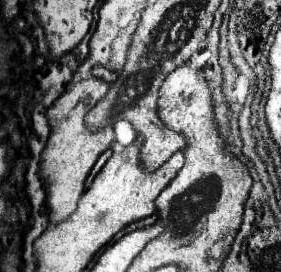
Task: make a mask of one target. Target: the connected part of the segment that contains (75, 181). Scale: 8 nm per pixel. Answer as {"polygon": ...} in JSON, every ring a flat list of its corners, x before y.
{"polygon":[[89,76,87,80,81,80,77,84,71,84,65,94,47,110,49,124,51,124,51,136,47,140,47,150,41,160,45,168,41,168,41,176,45,178,49,190,47,190,47,204,51,208,51,224,63,222,73,210,77,208,77,202,81,194,85,192,85,180,95,166,101,152,109,148,113,142,113,124,107,124,99,130,89,130,85,124,85,116,91,108,97,106,97,102,109,92,111,82,105,82,101,78]]}

